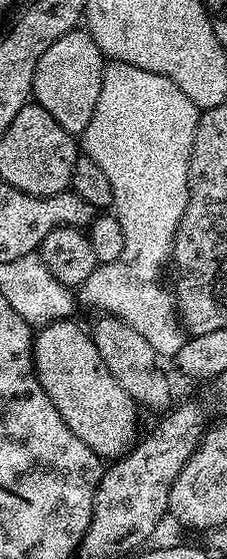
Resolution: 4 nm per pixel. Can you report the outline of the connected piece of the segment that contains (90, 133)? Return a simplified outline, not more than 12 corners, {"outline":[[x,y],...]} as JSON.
{"outline":[[112,62],[82,134],[122,258],[79,303],[156,355],[186,343],[160,279],[188,205],[201,109]]}

